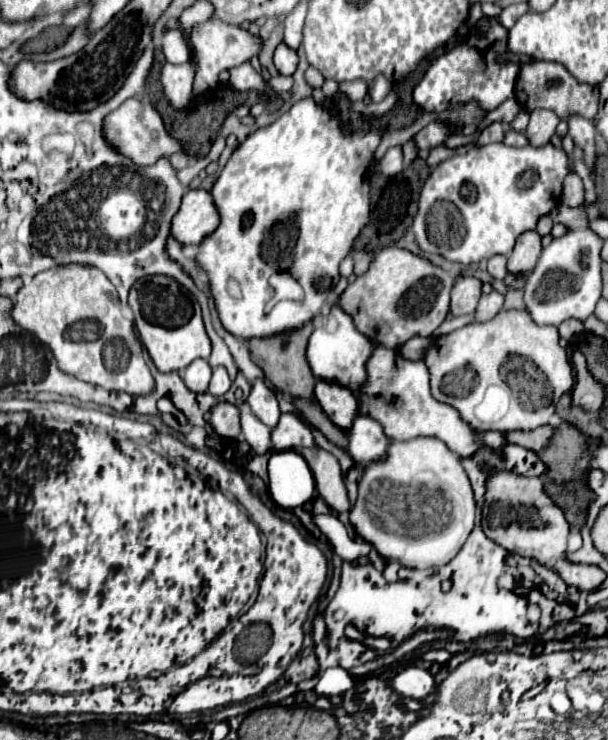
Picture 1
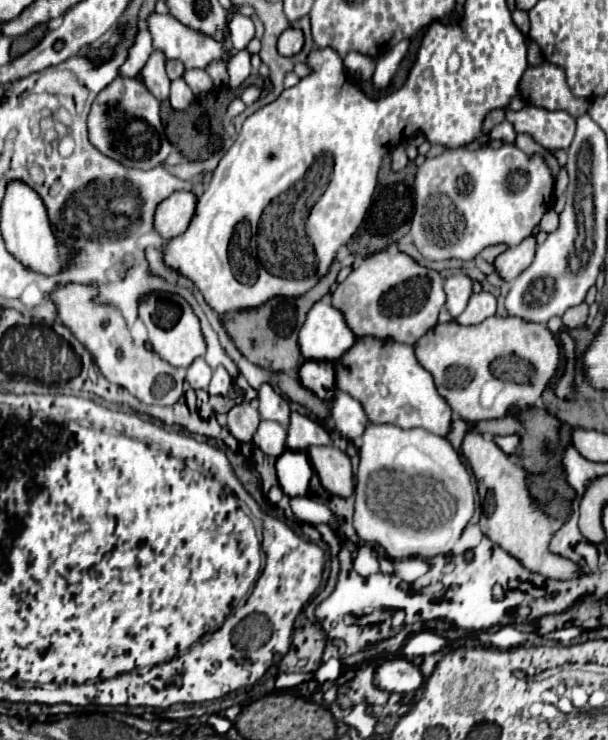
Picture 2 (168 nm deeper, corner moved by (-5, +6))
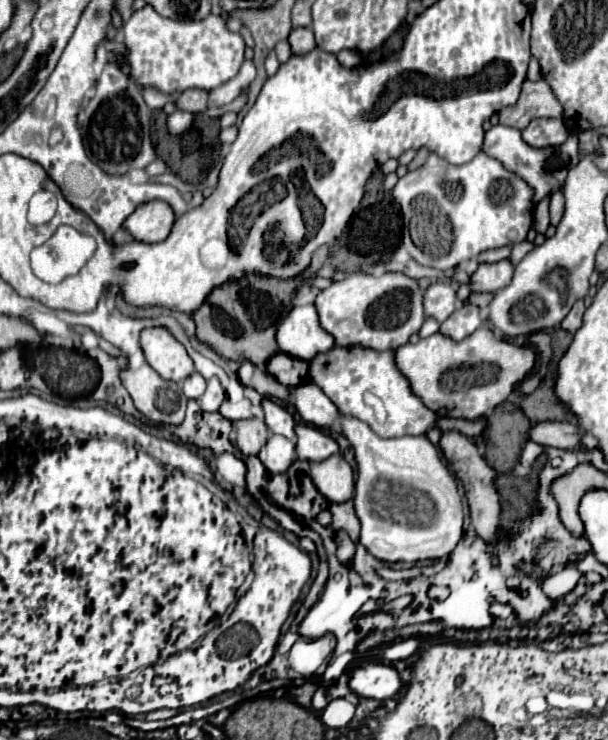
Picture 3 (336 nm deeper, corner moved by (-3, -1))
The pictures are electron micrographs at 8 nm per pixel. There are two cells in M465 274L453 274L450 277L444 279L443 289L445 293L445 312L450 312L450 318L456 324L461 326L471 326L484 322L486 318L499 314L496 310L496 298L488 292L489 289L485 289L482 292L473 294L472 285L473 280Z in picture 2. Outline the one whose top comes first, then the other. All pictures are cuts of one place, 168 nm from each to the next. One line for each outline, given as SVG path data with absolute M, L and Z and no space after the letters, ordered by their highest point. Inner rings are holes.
M453 274L444 279L445 312L450 312L450 318L459 316L464 312L470 296L472 296L473 280L465 274Z
M485 289L477 294L472 294L464 312L451 318L451 320L456 324L461 324L461 326L471 326L480 324L486 318L499 314L499 311L496 310L496 298L488 290Z

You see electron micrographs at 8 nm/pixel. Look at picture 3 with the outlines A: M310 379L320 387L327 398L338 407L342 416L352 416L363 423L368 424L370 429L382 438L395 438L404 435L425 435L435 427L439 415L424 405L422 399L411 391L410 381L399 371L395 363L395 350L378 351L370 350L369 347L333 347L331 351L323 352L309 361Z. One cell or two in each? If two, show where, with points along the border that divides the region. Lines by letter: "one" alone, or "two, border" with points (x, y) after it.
A: one

